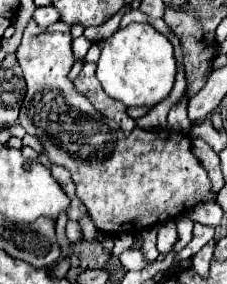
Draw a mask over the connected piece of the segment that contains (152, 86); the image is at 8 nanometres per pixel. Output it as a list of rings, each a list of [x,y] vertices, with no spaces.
[[[131,23],[103,41],[95,75],[101,81],[105,93],[123,105],[155,107],[169,95],[175,83],[173,45],[149,23]]]

